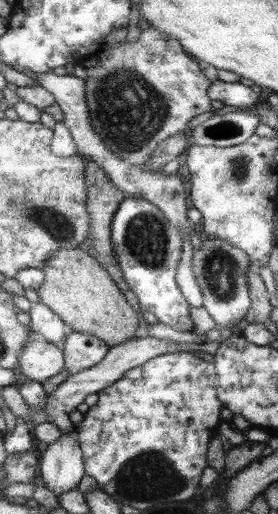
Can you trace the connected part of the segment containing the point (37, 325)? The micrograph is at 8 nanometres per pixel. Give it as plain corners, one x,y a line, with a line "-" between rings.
41,301
32,304
28,314
31,316
29,327
32,329
32,332
37,332
38,337
44,338
54,345
64,344
66,337
71,334
71,328
48,305

